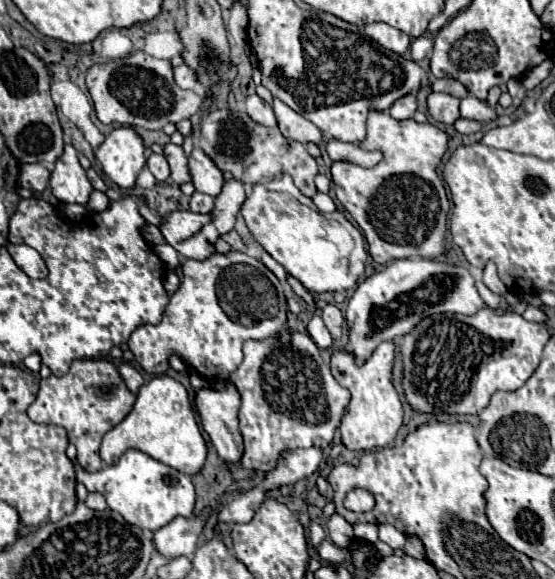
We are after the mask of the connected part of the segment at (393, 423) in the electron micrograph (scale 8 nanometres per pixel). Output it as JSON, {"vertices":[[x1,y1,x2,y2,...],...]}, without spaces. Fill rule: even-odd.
{"vertices":[[383,342,363,366,357,366,349,352,335,350,331,356,331,372,335,380,351,392,351,402,341,424,341,438,349,450,367,452,373,448,389,446,403,424,403,404,399,392,393,386,391,374,393,360,395,360,393,342]]}

